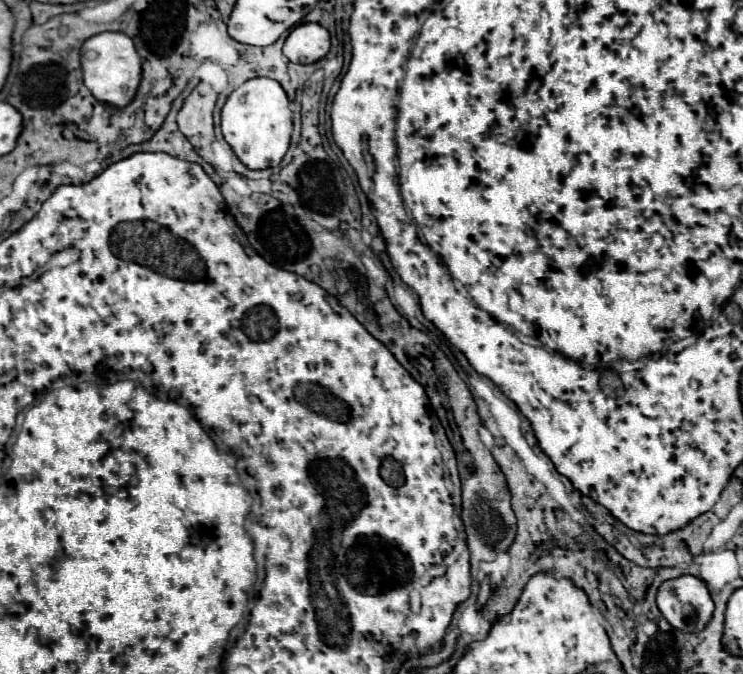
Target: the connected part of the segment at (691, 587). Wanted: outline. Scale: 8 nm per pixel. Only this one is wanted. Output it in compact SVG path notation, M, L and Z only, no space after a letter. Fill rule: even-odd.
M681 575L661 583L657 607L671 627L683 633L701 631L713 615L713 599L705 581L693 575Z

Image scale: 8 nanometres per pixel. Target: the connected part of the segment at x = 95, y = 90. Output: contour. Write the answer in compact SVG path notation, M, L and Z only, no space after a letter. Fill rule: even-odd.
M99 33L87 39L81 47L81 69L83 83L93 93L95 99L113 107L127 107L139 87L141 81L141 59L133 41L125 33Z

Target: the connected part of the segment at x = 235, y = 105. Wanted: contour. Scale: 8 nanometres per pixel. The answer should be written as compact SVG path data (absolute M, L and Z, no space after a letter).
M269 77L249 79L229 95L221 111L221 129L225 141L231 145L231 149L245 167L277 167L289 149L289 139L293 131L293 113L289 107L287 93L277 81Z

